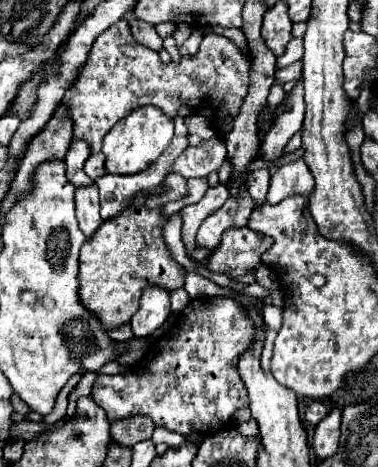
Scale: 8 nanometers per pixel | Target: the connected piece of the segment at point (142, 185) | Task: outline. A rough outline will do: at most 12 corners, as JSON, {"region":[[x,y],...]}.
{"region":[[172,137],[154,165],[134,175],[104,175],[100,215],[116,217],[132,197],[162,183],[188,137]]}

